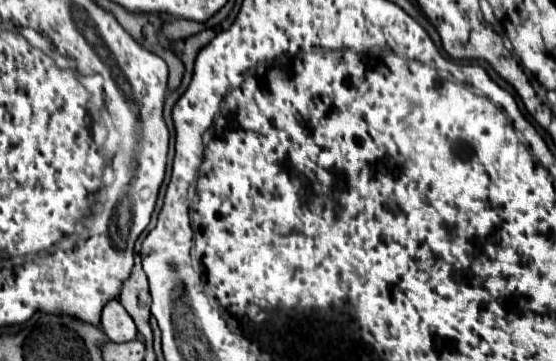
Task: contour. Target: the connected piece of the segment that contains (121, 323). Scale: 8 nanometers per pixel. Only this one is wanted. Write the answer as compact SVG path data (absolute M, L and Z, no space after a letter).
M110 301L102 311L102 329L110 341L130 341L136 337L136 325L118 301Z

